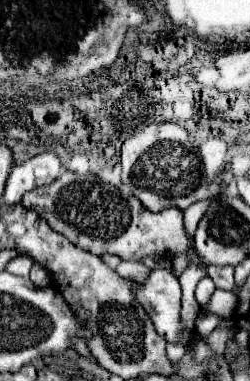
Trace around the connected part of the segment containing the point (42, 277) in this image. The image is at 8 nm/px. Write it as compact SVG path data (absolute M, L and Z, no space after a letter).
M33 264L33 268L31 268L31 280L33 280L35 286L43 286L43 288L51 286L51 276L49 276L49 272L47 272L45 268L41 268L39 264Z

